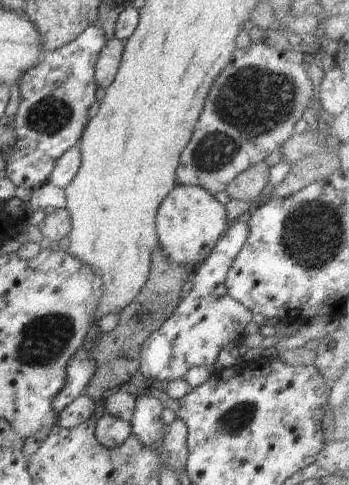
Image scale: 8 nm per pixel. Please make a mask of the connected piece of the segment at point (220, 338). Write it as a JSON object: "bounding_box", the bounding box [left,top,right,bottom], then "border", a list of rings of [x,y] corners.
{"bounding_box":[138,217,254,381],"border":[[[244,217],[229,224],[213,251],[194,268],[196,273],[191,277],[191,292],[181,299],[165,323],[141,344],[138,370],[145,378],[175,381],[182,379],[192,367],[214,367],[219,352],[227,343],[240,341],[243,329],[251,323],[254,313],[227,293],[225,280],[231,264],[249,237],[247,219]]]}

